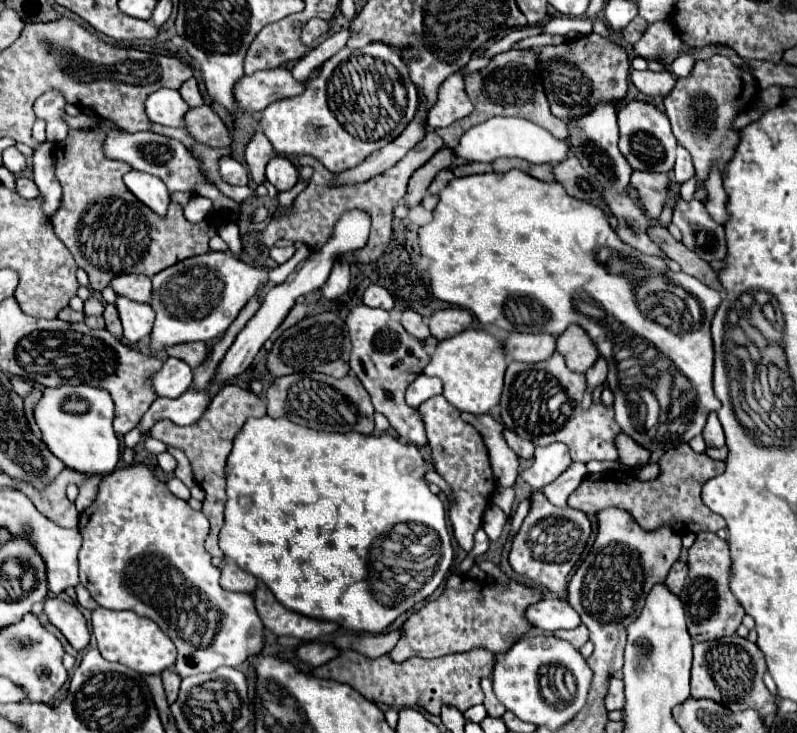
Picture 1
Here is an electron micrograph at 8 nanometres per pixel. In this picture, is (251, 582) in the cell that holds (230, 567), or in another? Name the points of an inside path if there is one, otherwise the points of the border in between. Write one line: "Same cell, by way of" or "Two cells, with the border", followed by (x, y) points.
Same cell, by way of (236, 581)

